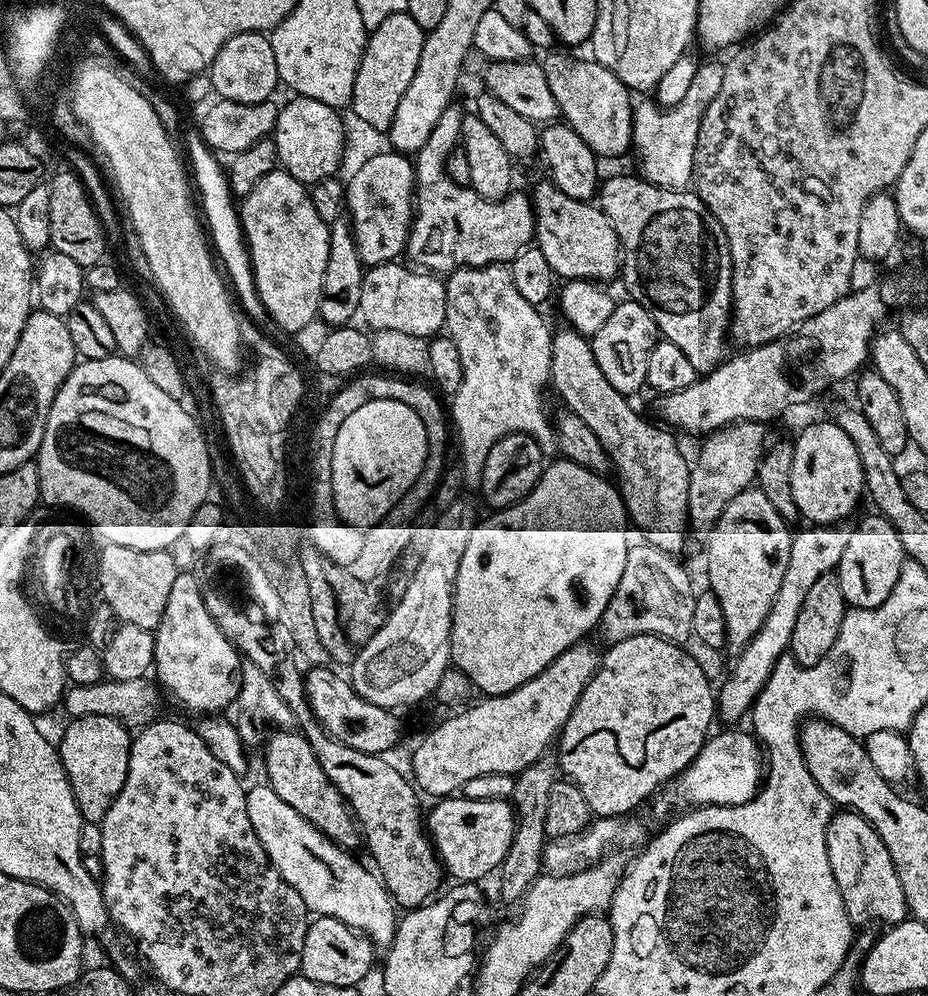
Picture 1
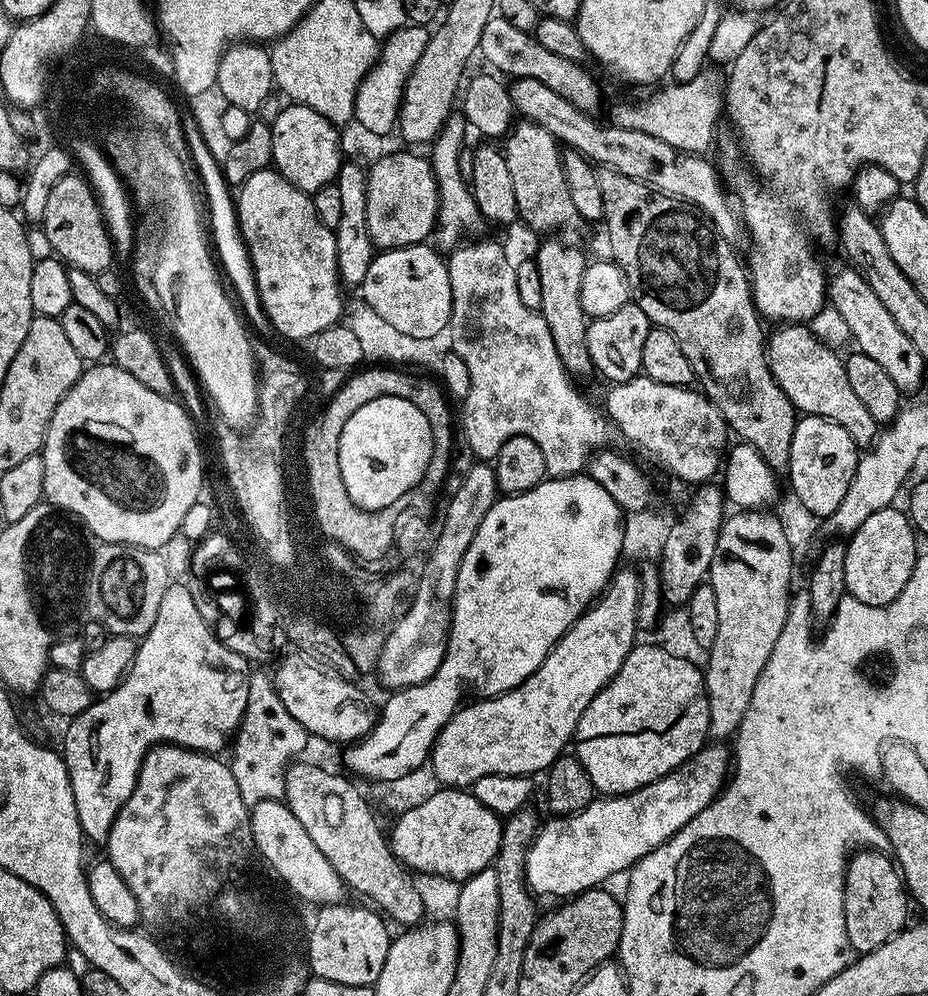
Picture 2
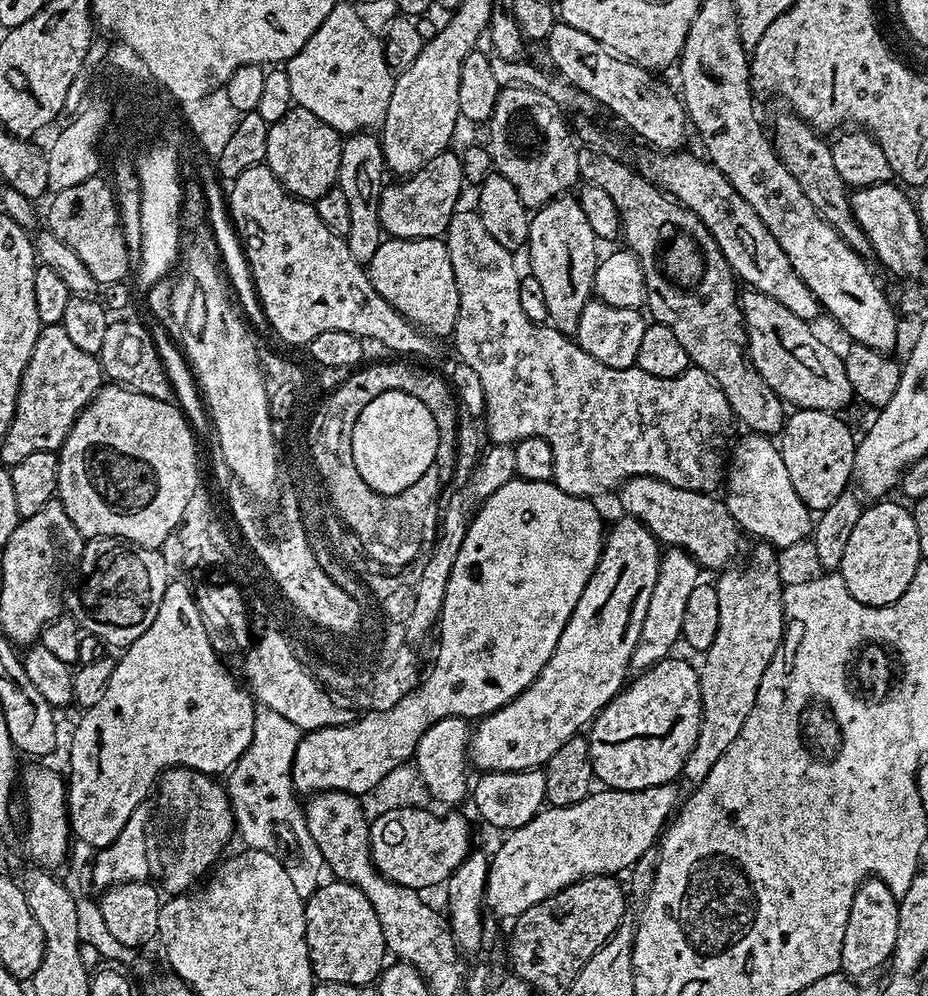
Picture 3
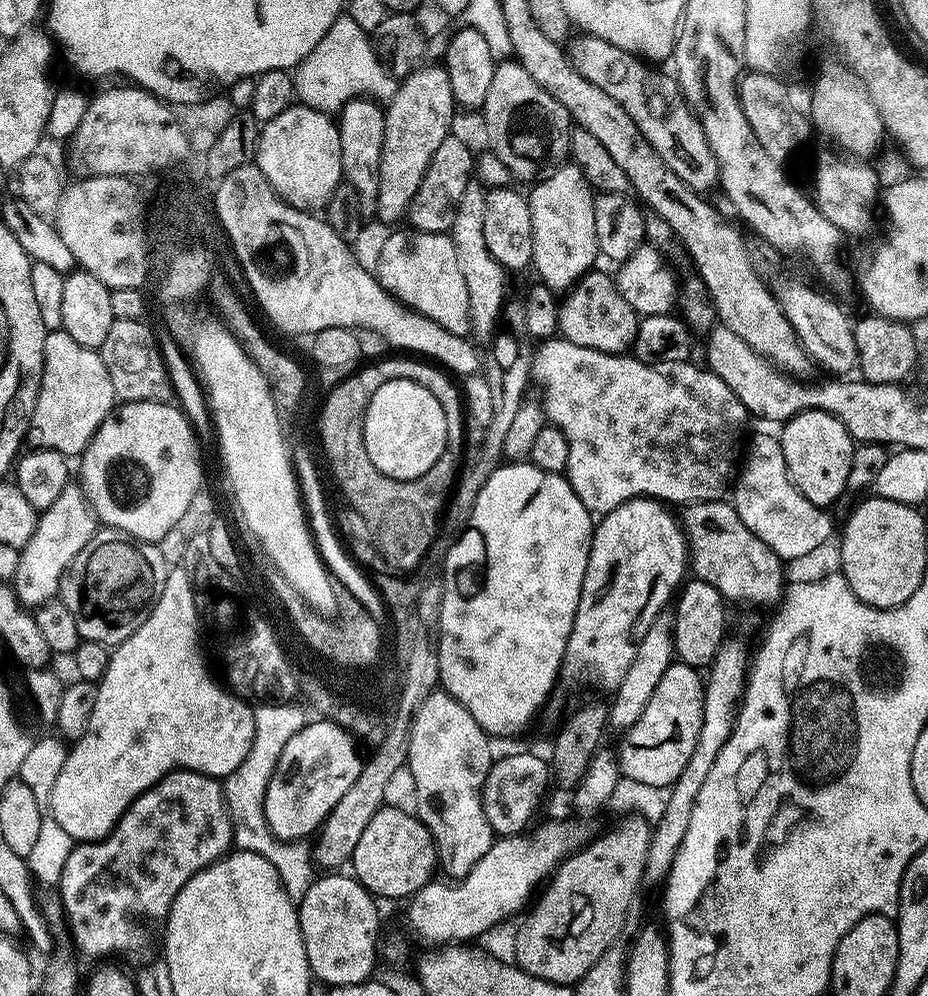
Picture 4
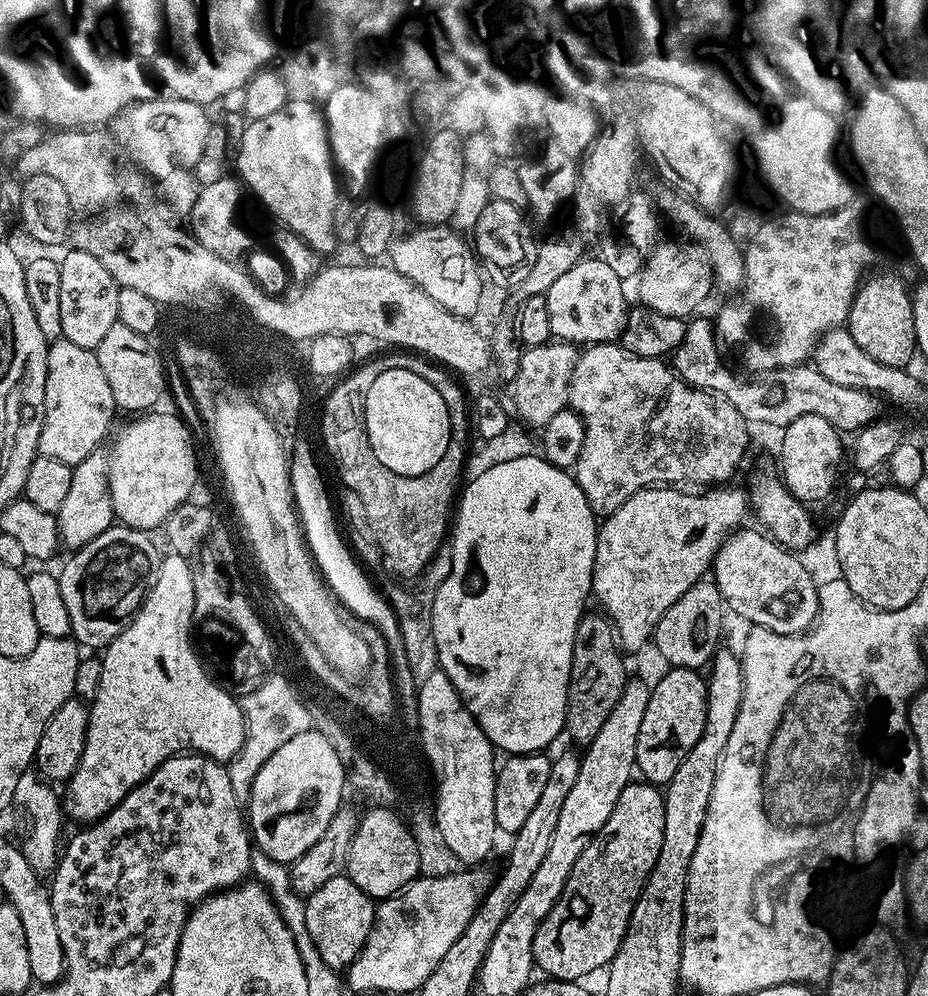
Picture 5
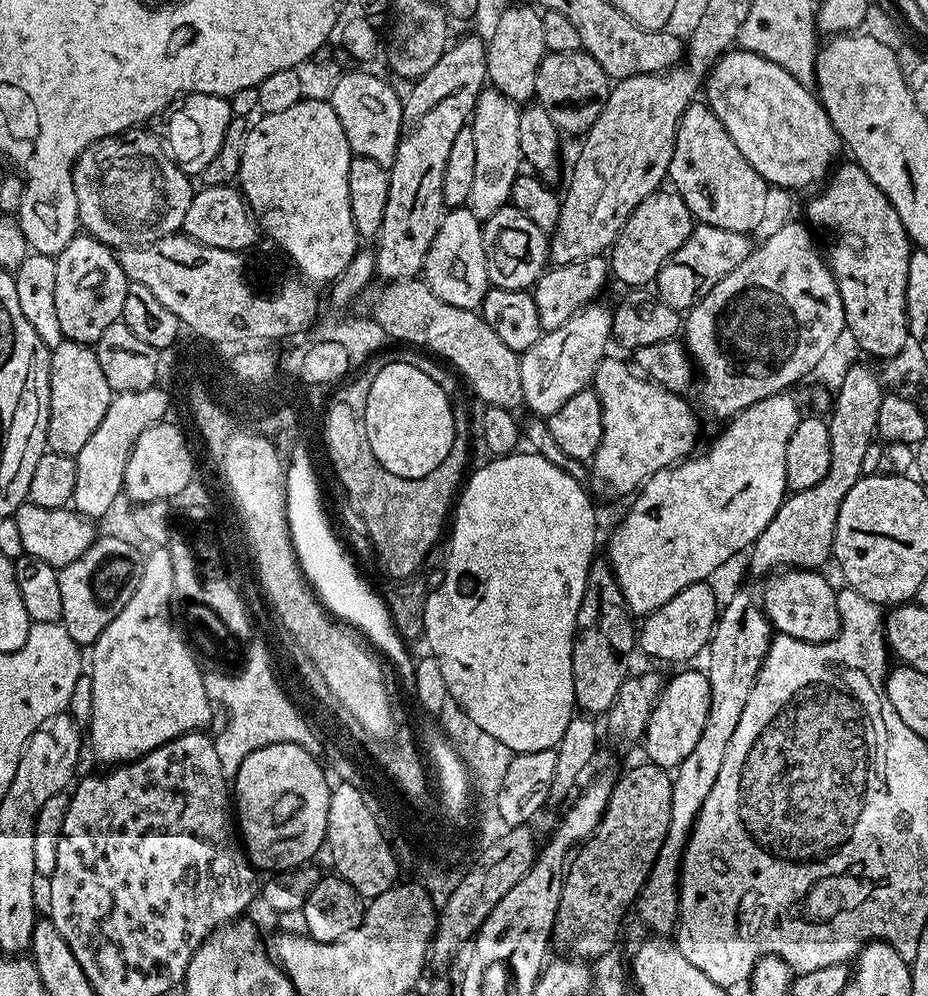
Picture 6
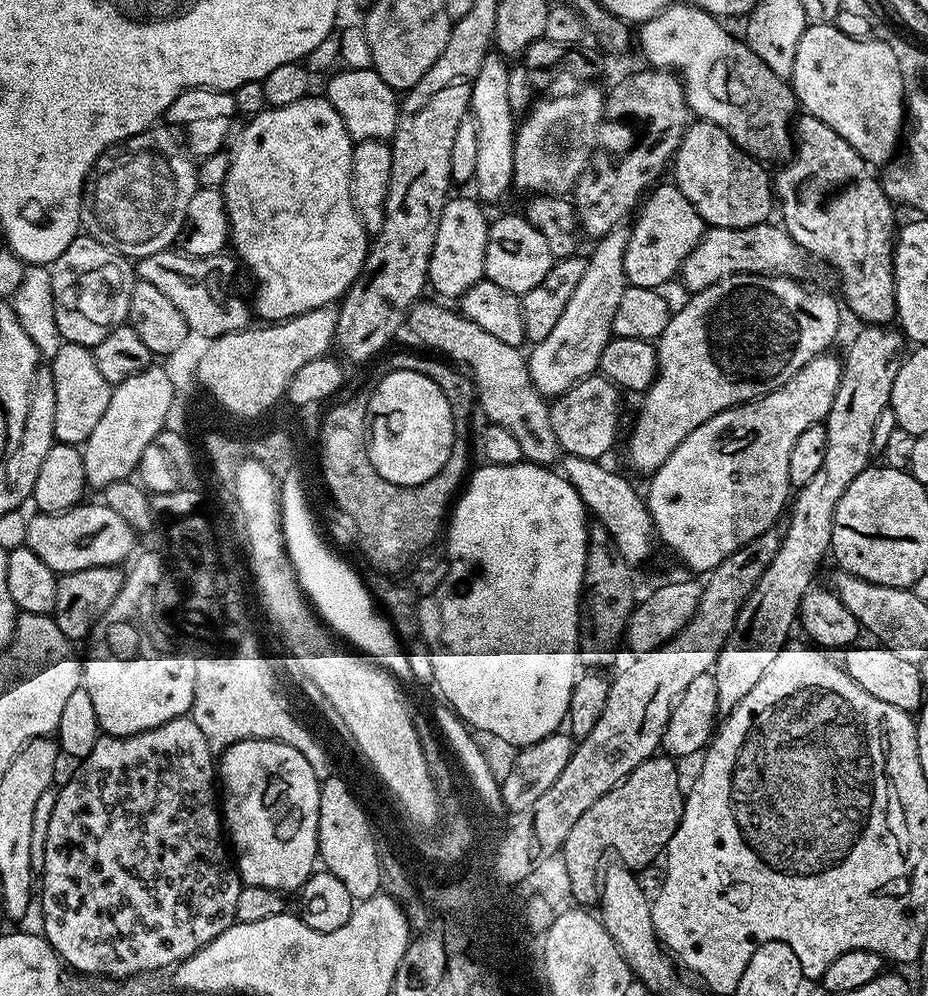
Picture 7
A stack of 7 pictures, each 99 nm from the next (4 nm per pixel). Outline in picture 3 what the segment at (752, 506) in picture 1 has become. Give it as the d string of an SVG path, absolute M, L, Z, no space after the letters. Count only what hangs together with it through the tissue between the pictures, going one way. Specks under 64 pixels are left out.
M757 543L752 552L752 561L741 568L729 566L715 577L718 590L718 634L714 634L714 642L710 642L705 652L705 666L700 674L700 729L694 742L694 750L684 763L683 779L688 779L692 786L704 781L706 774L714 770L714 762L730 750L730 742L738 738L738 730L746 726L746 718L750 718L750 710L754 710L758 698L758 686L762 686L762 674L766 674L766 666L774 658L784 640L784 584L779 578L778 552L768 543Z

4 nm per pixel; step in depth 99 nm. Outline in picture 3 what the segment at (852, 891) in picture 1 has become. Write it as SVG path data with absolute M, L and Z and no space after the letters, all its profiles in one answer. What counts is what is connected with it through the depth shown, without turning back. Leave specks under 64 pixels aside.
M869 878L857 888L850 906L850 918L846 918L846 934L842 938L840 966L843 975L849 978L868 976L891 961L892 948L898 938L899 909L897 893L880 880Z

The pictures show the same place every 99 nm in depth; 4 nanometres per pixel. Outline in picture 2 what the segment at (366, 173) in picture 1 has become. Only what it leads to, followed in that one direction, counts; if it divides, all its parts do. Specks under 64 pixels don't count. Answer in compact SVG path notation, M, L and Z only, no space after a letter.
M395 150L371 161L367 169L366 182L366 226L370 229L372 244L378 250L385 248L405 248L415 244L423 244L433 235L438 214L438 186L434 178L432 161L427 155L419 156L419 151Z

